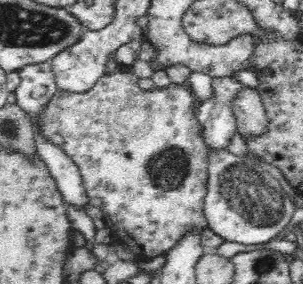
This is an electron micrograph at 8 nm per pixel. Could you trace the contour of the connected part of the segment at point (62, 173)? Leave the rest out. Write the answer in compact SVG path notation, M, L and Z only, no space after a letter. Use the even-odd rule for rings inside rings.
M38 131L36 132L39 158L46 165L47 173L55 180L61 199L66 205L82 207L85 210L85 207L90 203L90 199L77 166L68 159L68 156L59 147L45 143L45 138L41 138Z

